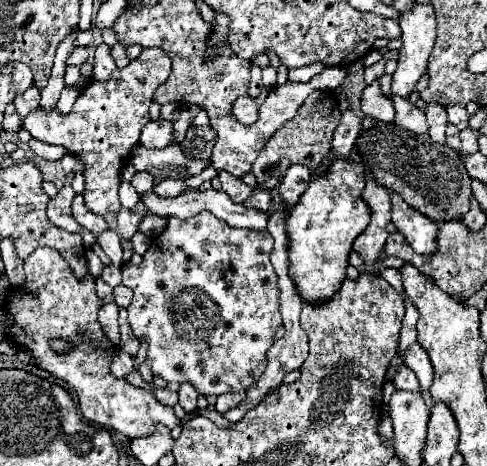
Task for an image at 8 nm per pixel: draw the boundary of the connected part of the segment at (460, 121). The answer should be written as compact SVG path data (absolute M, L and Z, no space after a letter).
M447 106L447 116L449 116L449 122L455 124L459 130L467 128L469 112L465 110L465 106Z

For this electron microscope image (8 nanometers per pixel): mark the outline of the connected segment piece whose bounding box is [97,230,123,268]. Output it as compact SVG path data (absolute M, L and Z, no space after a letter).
M105 230L105 232L101 232L99 236L97 236L97 242L99 242L99 246L103 248L103 252L113 260L113 266L121 266L123 262L121 262L121 254L123 254L123 250L121 250L121 242L119 242L119 236L117 236L117 232L113 232L113 230Z

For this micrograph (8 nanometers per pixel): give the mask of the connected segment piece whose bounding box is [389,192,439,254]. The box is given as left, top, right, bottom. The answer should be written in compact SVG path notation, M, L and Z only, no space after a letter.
M389 192L389 198L391 198L391 206L393 206L393 224L405 236L409 246L417 254L435 252L437 250L435 234L439 228L437 222L429 220L427 216L421 216L421 212L417 212L417 210L409 208L401 200L401 196L397 196L397 192Z

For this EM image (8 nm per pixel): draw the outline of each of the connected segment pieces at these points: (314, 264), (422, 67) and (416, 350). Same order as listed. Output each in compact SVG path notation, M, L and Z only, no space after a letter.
M333 160L329 170L313 176L301 200L291 208L287 218L289 234L289 274L297 280L297 288L305 302L321 302L333 296L345 280L345 268L351 244L357 234L367 228L371 208L361 198L365 188L365 166L351 160Z
M417 4L413 10L401 14L399 20L401 26L401 36L403 36L403 46L399 50L399 60L397 60L397 70L393 74L393 82L391 82L391 94L411 94L419 82L419 78L425 74L427 70L427 60L429 54L433 50L433 40L437 38L437 20L435 20L435 12L431 4Z
M413 344L413 348L409 348L409 356L405 356L405 366L417 374L421 382L421 392L429 392L429 386L433 382L433 366L427 352L419 344Z

